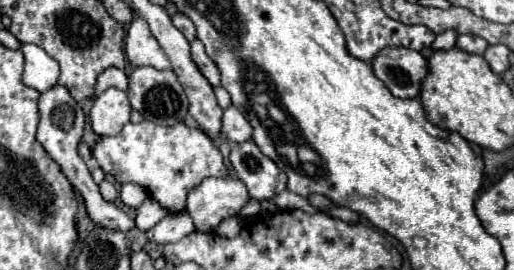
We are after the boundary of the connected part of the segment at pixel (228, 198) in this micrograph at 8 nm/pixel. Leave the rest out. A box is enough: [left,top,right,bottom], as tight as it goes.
[187,178,251,232]

